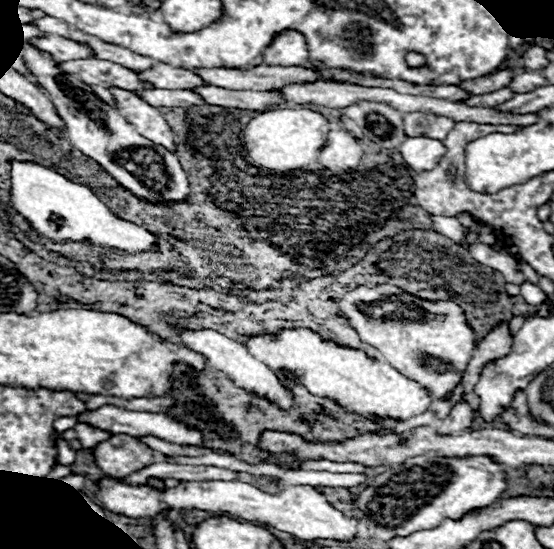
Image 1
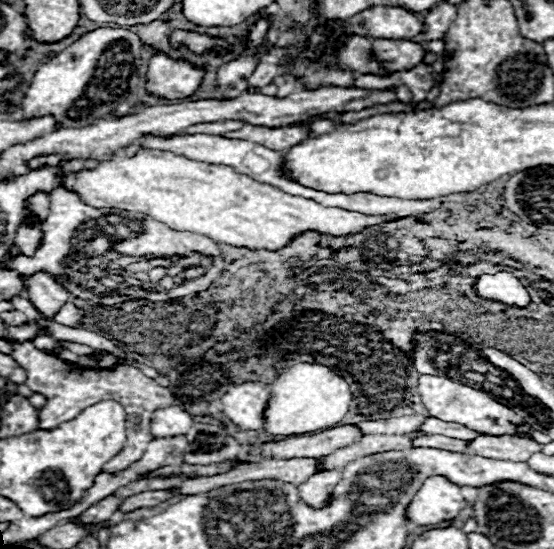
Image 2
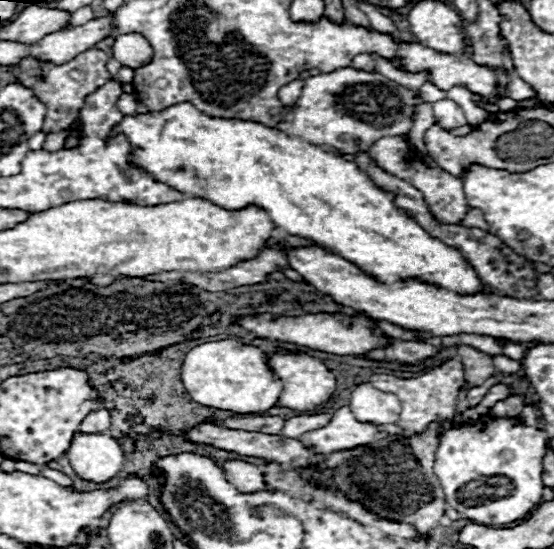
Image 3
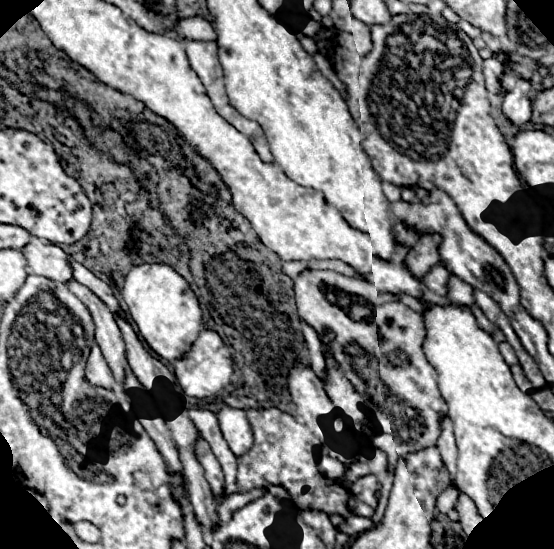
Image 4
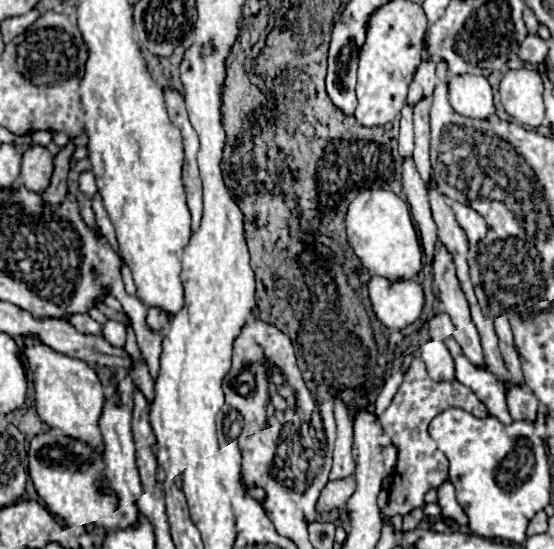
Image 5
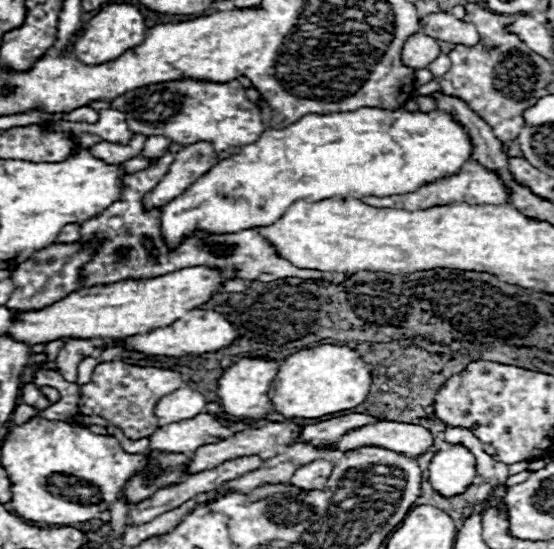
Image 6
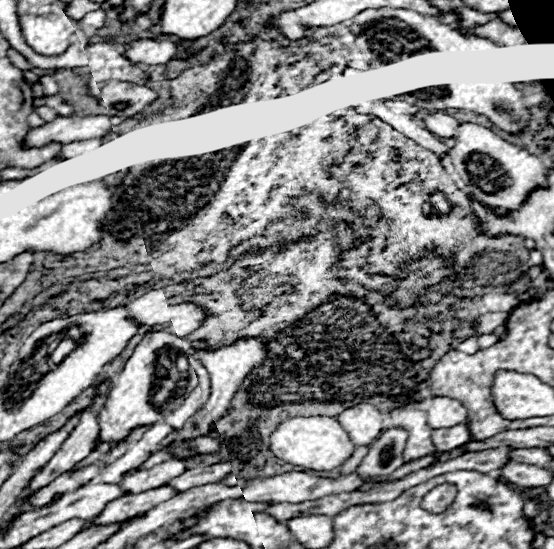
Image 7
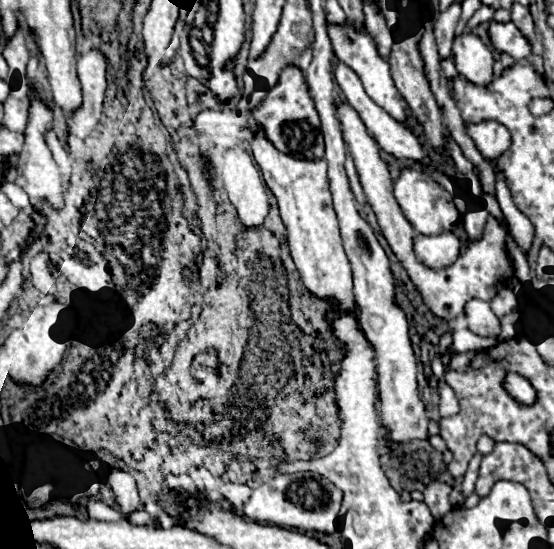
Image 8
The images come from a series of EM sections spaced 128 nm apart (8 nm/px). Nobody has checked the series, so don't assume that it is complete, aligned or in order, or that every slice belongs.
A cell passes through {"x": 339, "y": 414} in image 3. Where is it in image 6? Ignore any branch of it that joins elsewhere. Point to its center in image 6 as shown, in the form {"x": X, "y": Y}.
{"x": 182, "y": 437}

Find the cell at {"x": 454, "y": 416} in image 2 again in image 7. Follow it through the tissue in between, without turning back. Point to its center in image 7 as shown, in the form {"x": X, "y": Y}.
{"x": 228, "y": 366}

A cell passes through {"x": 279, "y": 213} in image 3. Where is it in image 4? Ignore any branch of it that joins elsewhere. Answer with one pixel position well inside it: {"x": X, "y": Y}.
{"x": 270, "y": 78}

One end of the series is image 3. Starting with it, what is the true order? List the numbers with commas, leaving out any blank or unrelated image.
3, 6, 4, 5, 2, 1, 7, 8

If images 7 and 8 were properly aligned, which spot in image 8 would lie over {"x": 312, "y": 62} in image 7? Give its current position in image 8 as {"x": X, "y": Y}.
{"x": 144, "y": 418}

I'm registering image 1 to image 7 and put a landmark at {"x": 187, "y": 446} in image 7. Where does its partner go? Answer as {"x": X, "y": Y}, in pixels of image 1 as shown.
{"x": 176, "y": 116}

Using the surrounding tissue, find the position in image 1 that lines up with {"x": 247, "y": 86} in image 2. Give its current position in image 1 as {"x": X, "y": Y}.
{"x": 260, "y": 465}

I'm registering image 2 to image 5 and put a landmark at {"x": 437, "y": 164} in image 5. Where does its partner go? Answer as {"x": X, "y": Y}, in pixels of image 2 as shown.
{"x": 377, "y": 453}

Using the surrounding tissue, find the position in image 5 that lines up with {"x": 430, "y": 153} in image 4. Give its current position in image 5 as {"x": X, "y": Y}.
{"x": 67, "y": 297}

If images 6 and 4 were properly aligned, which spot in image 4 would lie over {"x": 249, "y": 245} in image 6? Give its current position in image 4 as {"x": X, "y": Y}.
{"x": 314, "y": 265}

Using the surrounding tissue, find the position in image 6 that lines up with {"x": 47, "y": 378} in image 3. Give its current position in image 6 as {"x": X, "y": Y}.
{"x": 506, "y": 378}

